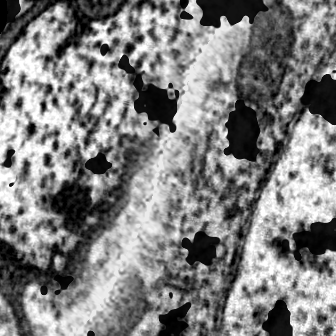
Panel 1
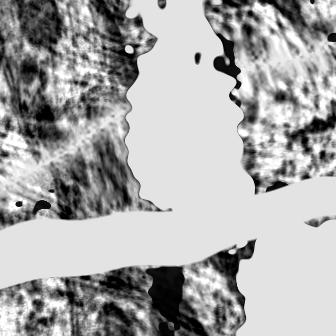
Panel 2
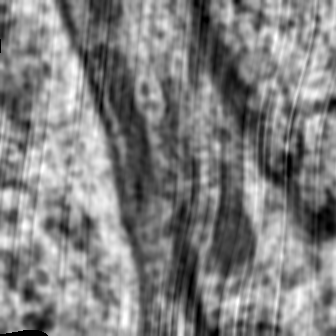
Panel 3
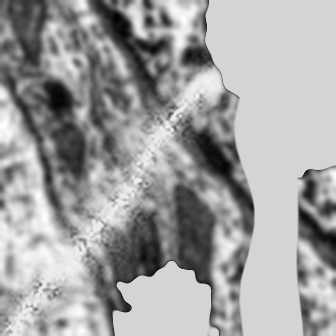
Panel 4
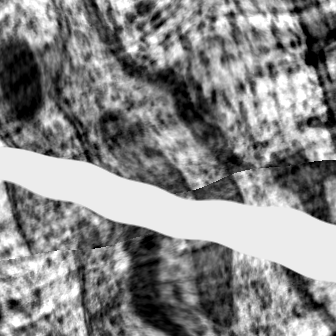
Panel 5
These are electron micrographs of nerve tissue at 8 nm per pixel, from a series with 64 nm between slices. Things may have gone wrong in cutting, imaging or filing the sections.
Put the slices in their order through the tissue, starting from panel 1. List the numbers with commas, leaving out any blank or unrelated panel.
1, 2, 3, 4, 5

